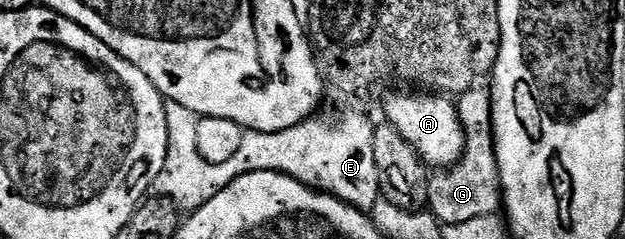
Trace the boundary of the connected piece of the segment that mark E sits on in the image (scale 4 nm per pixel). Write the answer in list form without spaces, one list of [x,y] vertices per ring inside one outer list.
[[[166,101],[165,116],[167,122],[167,160],[159,172],[159,176],[153,182],[153,190],[160,197],[168,199],[169,202],[181,212],[192,212],[203,208],[207,200],[211,200],[223,188],[227,188],[244,174],[251,172],[279,172],[291,176],[295,180],[308,186],[311,190],[320,190],[322,194],[329,194],[332,198],[337,198],[340,202],[346,202],[348,206],[353,206],[356,210],[369,212],[379,199],[381,189],[379,180],[375,172],[375,152],[371,152],[373,143],[374,127],[368,126],[359,115],[353,114],[350,118],[345,118],[342,122],[337,122],[332,126],[329,122],[320,122],[317,116],[287,128],[283,132],[271,132],[264,134],[258,130],[251,130],[243,136],[243,142],[239,144],[239,152],[231,156],[231,160],[223,160],[223,164],[211,164],[199,156],[199,148],[195,144],[195,128],[197,127],[198,115],[192,114],[183,104],[175,104]]]

